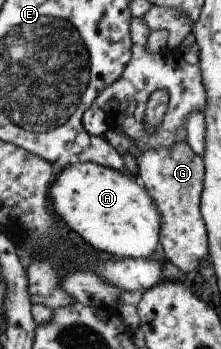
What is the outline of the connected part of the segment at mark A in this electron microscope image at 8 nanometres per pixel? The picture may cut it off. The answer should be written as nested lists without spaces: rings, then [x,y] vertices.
[[[93,162],[78,163],[66,167],[57,175],[50,185],[49,195],[55,213],[67,223],[71,233],[97,251],[118,255],[120,258],[151,258],[159,254],[162,215],[137,177],[129,177]]]

